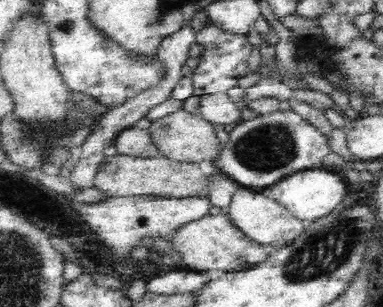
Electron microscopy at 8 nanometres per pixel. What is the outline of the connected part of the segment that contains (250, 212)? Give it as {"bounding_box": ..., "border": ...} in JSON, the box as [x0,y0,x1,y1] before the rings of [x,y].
{"bounding_box":[228,186,309,249],"border":[[[240,186],[233,194],[228,207],[228,217],[231,224],[239,232],[249,237],[249,240],[255,241],[258,245],[268,249],[279,249],[279,247],[289,245],[297,235],[301,235],[303,229],[309,224],[294,217],[285,206],[273,198],[267,197],[262,191],[244,188],[243,186]]]}

